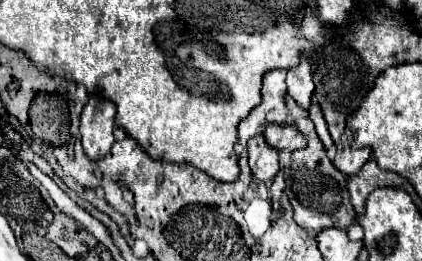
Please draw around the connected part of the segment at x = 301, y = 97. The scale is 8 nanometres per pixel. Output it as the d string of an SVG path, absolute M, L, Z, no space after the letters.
M300 55L298 67L292 67L288 71L286 85L288 85L288 95L298 103L298 107L308 111L310 97L312 97L312 91L314 91L314 83L312 83L310 61L304 55Z

